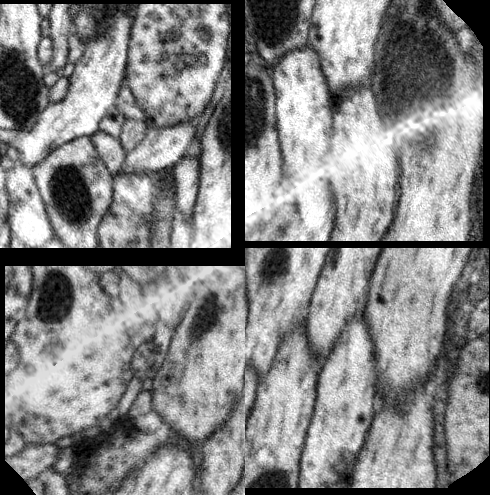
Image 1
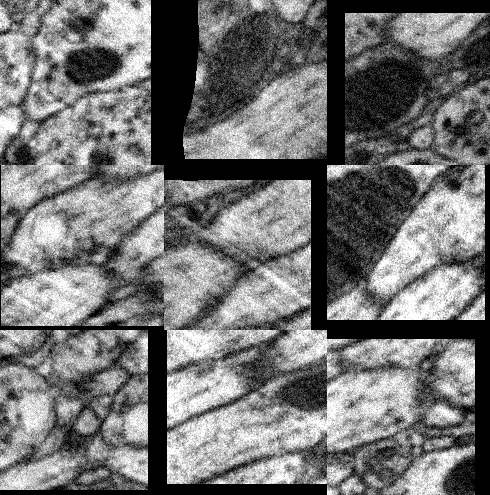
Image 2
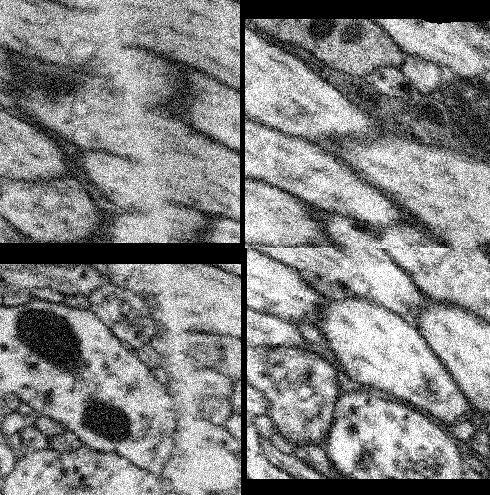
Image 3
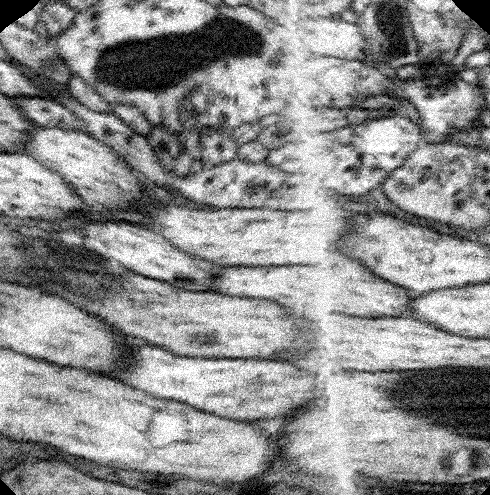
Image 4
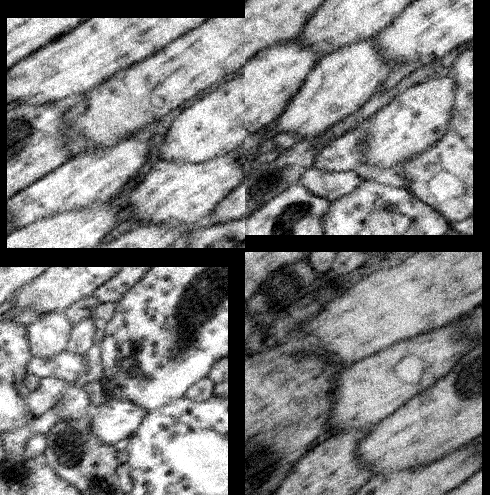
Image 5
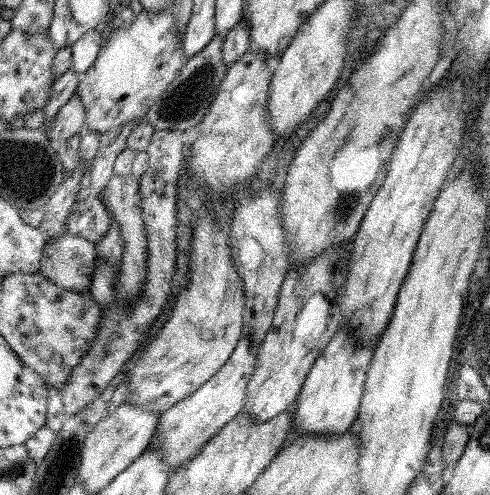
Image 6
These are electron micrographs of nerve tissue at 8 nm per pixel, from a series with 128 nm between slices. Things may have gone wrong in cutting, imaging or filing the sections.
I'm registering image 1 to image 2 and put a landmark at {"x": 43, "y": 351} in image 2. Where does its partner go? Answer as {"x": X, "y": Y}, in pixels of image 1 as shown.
{"x": 189, "y": 158}

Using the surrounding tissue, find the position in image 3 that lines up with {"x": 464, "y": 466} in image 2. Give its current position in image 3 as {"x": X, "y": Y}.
{"x": 53, "y": 323}

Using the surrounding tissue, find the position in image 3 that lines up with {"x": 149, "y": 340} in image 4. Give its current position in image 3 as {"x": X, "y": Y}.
{"x": 226, "y": 148}

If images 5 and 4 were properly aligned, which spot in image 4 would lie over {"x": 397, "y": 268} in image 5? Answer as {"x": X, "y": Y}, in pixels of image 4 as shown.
{"x": 191, "y": 478}

